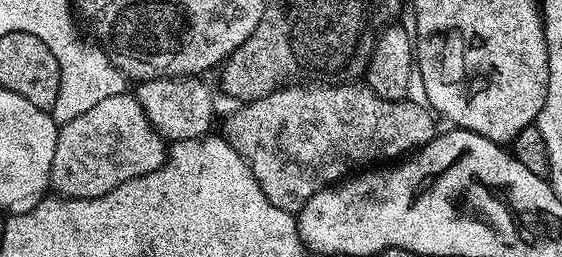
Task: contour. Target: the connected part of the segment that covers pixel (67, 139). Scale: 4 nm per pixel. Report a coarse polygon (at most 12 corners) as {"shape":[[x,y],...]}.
{"shape":[[133,94],[59,126],[50,186],[104,197],[160,169]]}

